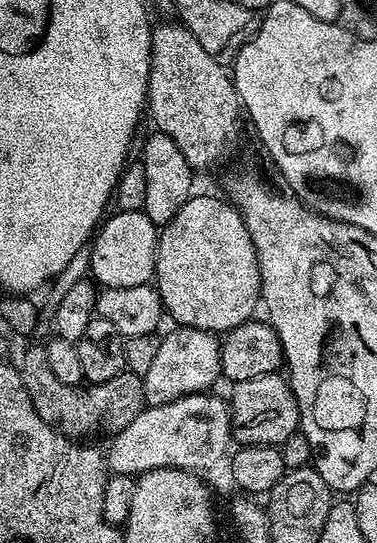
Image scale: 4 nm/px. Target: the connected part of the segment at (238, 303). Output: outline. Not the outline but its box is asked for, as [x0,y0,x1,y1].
[155,193,261,336]

